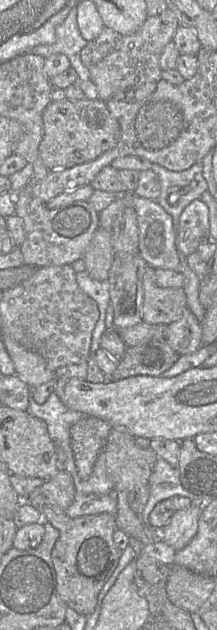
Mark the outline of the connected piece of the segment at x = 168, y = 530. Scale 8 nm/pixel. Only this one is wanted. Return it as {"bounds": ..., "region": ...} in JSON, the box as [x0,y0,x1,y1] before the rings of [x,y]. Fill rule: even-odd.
{"bounds":[159,503,201,551],"region":[[[193,503],[186,509],[174,511],[170,521],[159,531],[160,539],[176,551],[187,546],[198,531],[201,507]]]}

